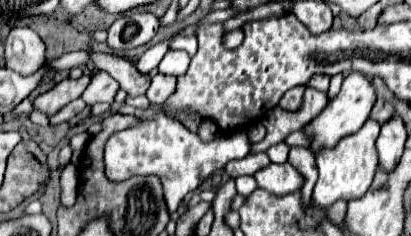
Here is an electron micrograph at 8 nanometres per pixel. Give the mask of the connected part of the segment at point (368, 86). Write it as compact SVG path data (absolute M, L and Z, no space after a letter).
M352 72L344 78L344 84L342 84L342 90L340 94L310 122L304 126L304 132L312 138L312 146L310 150L316 152L320 148L332 148L336 146L344 136L350 136L354 132L358 132L362 128L362 124L368 120L368 114L374 106L374 100L376 100L376 90L374 90L374 84L358 74L358 72Z

